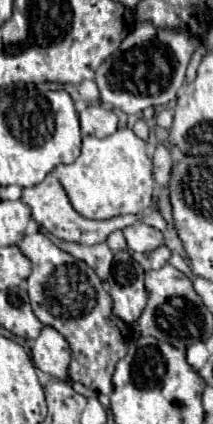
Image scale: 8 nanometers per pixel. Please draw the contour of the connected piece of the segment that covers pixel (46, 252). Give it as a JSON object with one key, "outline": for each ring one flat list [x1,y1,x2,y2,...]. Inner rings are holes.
{"outline":[[42,232,26,236,20,240,18,248,32,262,32,274,26,280,26,288,36,318,46,326,56,328,70,344,72,362,68,374,72,382,80,382,86,388,110,394,114,368,118,360,126,356,128,346,122,330,124,322,112,314,112,300,104,290,102,280,86,262,76,260,56,248]]}

